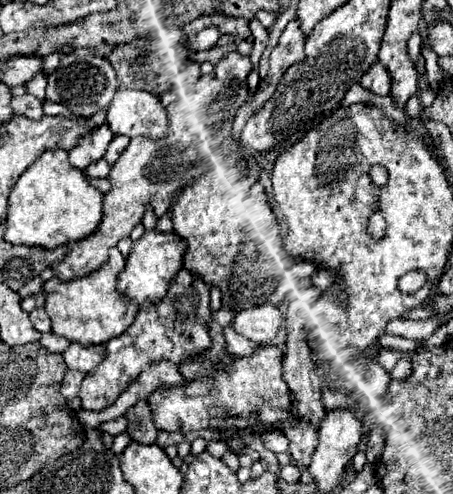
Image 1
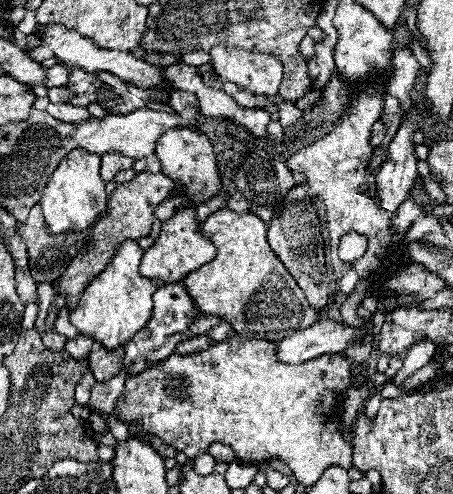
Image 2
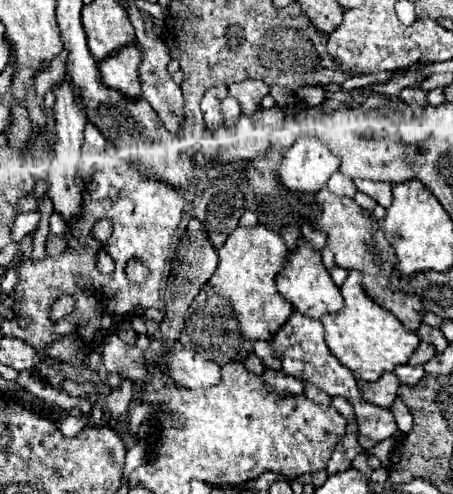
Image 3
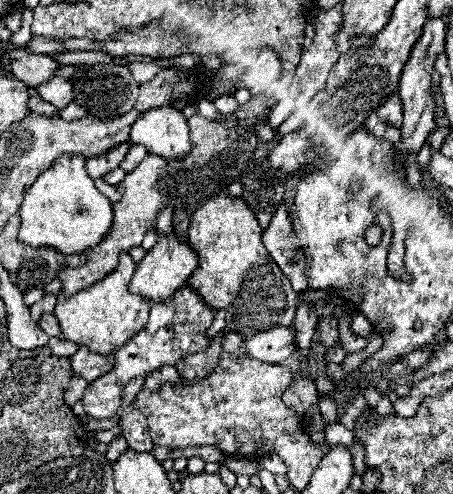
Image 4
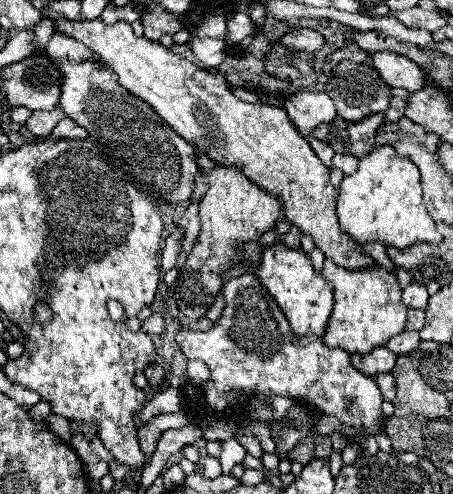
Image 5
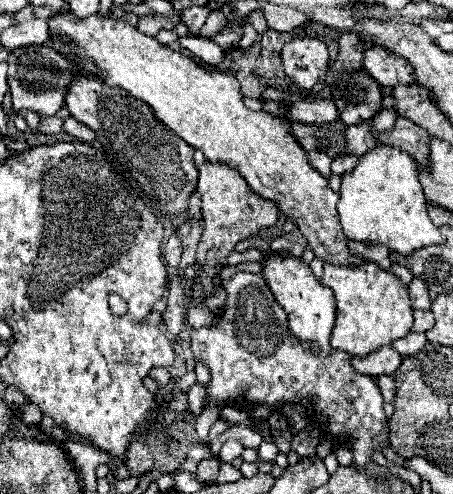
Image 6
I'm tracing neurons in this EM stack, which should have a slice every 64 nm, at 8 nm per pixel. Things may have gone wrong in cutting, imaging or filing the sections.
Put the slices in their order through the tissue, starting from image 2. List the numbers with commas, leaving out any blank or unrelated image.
2, 3, 4, 1, 5, 6

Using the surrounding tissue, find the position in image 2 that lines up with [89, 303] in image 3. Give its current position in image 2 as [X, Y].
[391, 277]

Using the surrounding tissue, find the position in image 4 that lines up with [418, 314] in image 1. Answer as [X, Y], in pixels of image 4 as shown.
[429, 357]

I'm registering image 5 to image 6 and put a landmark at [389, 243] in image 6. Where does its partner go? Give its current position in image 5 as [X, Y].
[387, 241]

